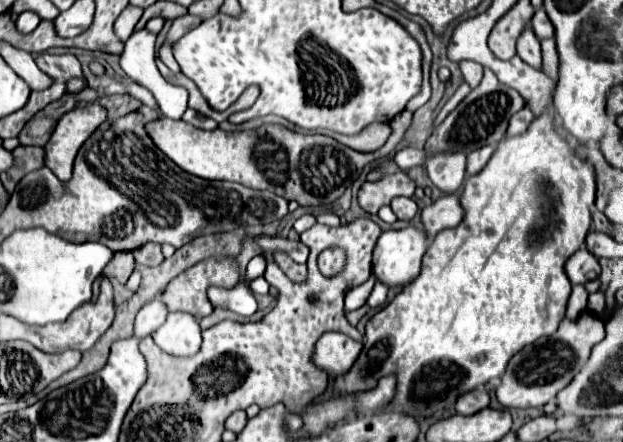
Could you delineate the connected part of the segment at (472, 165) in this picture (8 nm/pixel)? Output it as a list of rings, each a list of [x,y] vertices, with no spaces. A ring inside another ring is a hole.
[[[482,146],[482,148],[478,148],[478,150],[474,150],[474,152],[470,152],[468,156],[466,156],[466,174],[478,174],[484,166],[486,166],[486,162],[490,160],[490,156],[492,156],[492,152],[494,152],[494,146]]]

